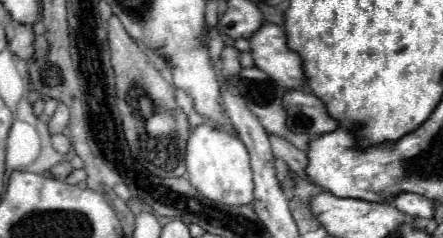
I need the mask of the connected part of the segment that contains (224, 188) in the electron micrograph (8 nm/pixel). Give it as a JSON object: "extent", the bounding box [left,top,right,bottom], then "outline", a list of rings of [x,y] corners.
{"extent":[186,125,254,207],"outline":[[[200,125],[192,129],[188,147],[186,147],[186,171],[194,189],[212,203],[222,203],[228,207],[250,205],[254,201],[254,181],[250,155],[244,143],[226,131],[220,131],[212,125]]]}

